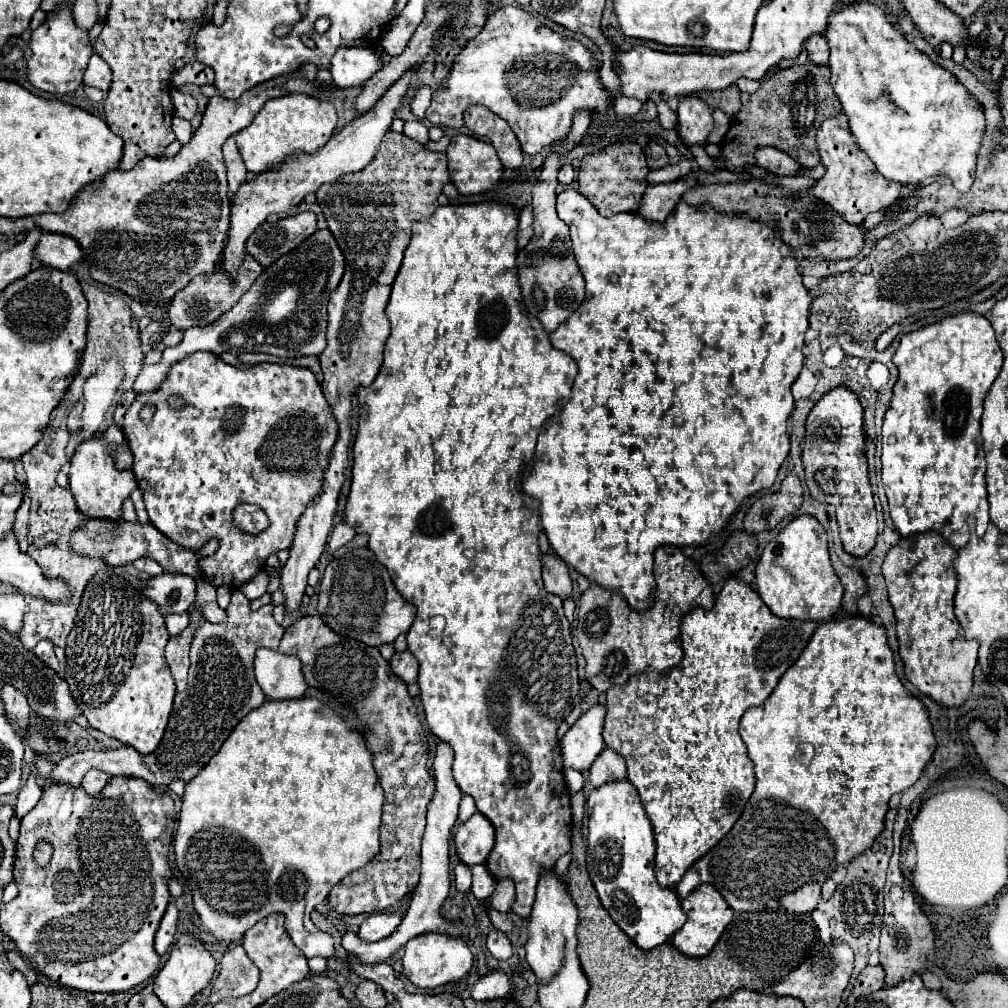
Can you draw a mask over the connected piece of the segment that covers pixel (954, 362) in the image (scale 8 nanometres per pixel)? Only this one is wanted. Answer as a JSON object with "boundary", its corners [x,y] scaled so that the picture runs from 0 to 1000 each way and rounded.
{"boundary":[[[955,310],[898,331],[886,359],[892,367],[892,377],[886,385],[884,405],[878,411],[874,429],[874,474],[882,496],[884,516],[896,534],[916,528],[932,528],[945,544],[953,546],[961,540],[965,526],[969,534],[975,534],[982,518],[971,419],[979,389],[995,361],[993,345],[983,319],[977,313]]]}

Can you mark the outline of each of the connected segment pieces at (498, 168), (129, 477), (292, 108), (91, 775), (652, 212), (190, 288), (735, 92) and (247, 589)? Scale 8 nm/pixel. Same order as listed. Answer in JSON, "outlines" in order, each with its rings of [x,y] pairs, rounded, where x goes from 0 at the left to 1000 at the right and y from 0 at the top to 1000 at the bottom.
{"outlines":[[[[455,133],[443,145],[447,181],[457,192],[489,188],[499,173],[499,163],[485,141]]],[[[110,421],[102,431],[94,431],[86,437],[82,437],[72,454],[70,454],[70,466],[68,466],[68,480],[72,494],[76,498],[76,504],[88,512],[88,514],[120,514],[120,500],[128,490],[136,484],[136,478],[132,474],[132,468],[128,464],[118,466],[114,460],[114,454],[108,450],[108,444],[116,444],[122,438],[122,429]]],[[[285,93],[267,99],[259,107],[255,117],[243,129],[235,131],[233,141],[243,167],[249,173],[259,173],[263,169],[275,169],[275,165],[281,163],[289,153],[314,151],[330,135],[332,125],[334,113],[330,103],[305,93]]],[[[88,764],[88,766],[84,768],[80,780],[82,780],[82,784],[84,784],[86,788],[94,790],[94,788],[98,788],[98,786],[106,780],[106,776],[108,776],[110,772],[112,772],[112,770],[106,768],[106,766],[100,766],[100,764]]],[[[678,175],[670,181],[662,183],[646,183],[642,185],[634,208],[630,210],[636,216],[644,216],[650,220],[658,220],[664,210],[670,206],[670,202],[676,198],[678,190],[682,190],[686,185],[689,185],[689,175]]],[[[249,252],[241,254],[235,272],[227,272],[223,268],[223,258],[219,256],[209,272],[197,272],[197,274],[193,274],[182,288],[178,288],[178,292],[174,292],[174,296],[172,296],[170,304],[168,304],[168,310],[166,310],[170,321],[176,327],[186,327],[189,323],[205,323],[205,321],[213,319],[225,308],[229,308],[233,304],[233,300],[237,300],[237,296],[253,282],[253,278],[261,270],[263,270],[263,264],[257,262],[257,260],[253,260],[253,256]]],[[[727,83],[727,85],[719,87],[719,89],[713,89],[713,91],[693,91],[691,95],[695,99],[699,99],[705,107],[713,107],[721,115],[727,115],[733,109],[733,105],[735,105],[733,93],[735,93],[733,87]]],[[[259,565],[259,567],[255,569],[255,573],[253,573],[253,575],[249,575],[245,581],[241,581],[241,585],[239,585],[239,587],[241,587],[247,595],[251,595],[251,593],[257,593],[257,591],[261,591],[261,589],[263,589],[265,579],[267,579],[267,571],[265,571],[265,567],[263,567],[263,565]]]]}

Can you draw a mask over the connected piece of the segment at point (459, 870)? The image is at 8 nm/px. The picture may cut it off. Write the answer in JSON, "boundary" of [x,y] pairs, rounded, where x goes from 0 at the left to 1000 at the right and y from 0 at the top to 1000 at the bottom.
{"boundary":[[[456,855],[450,862],[450,868],[451,877],[453,877],[453,883],[455,883],[455,885],[463,885],[463,883],[467,881],[467,861],[465,861],[463,857]]]}

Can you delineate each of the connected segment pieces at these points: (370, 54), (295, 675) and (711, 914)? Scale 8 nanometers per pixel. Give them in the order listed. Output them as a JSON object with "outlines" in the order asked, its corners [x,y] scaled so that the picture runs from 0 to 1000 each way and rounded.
{"outlines":[[[[336,48],[328,60],[328,75],[334,87],[358,85],[378,67],[380,58],[368,48]]],[[[257,643],[253,649],[253,673],[265,694],[293,694],[305,685],[299,657],[267,643]]],[[[693,879],[693,883],[689,883],[689,887],[684,887],[684,891],[676,893],[676,901],[682,907],[682,915],[678,917],[678,921],[668,929],[666,937],[680,948],[686,950],[693,950],[693,948],[701,948],[705,944],[705,940],[711,937],[711,933],[715,931],[717,923],[723,919],[723,915],[727,913],[727,903],[723,901],[723,897],[717,893],[717,889],[707,881],[707,879]]]]}

